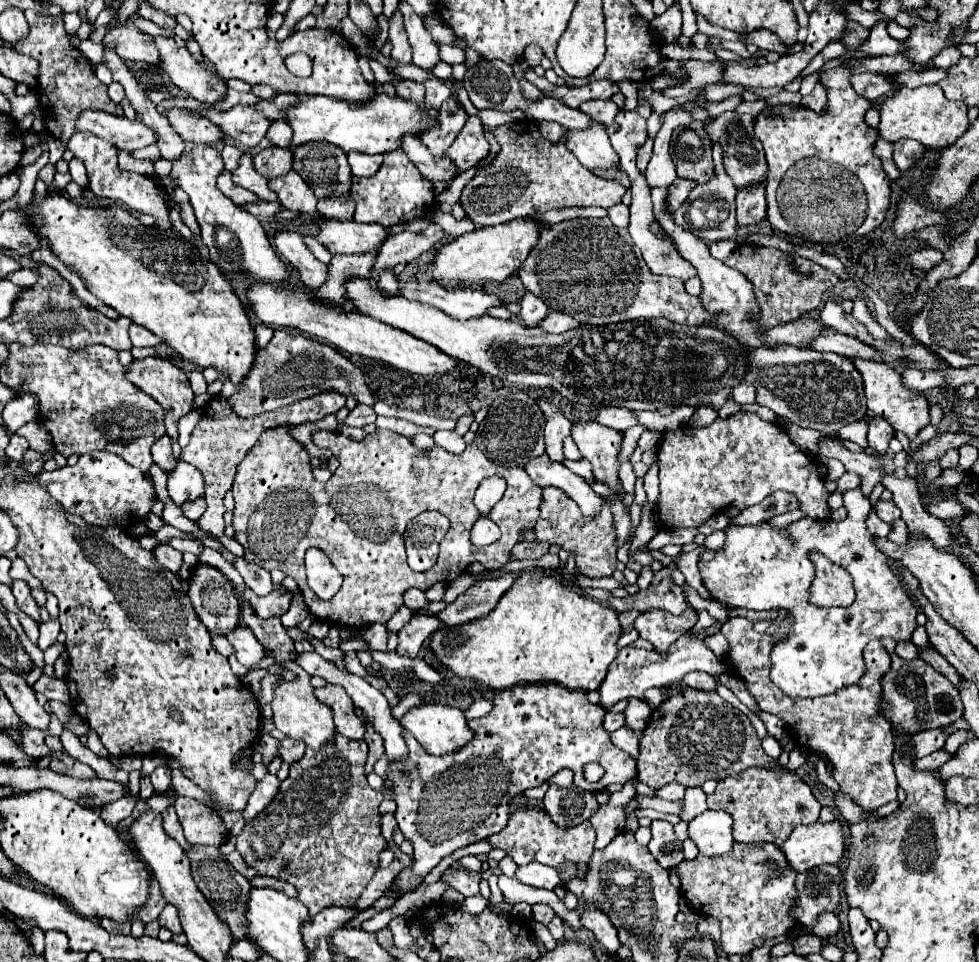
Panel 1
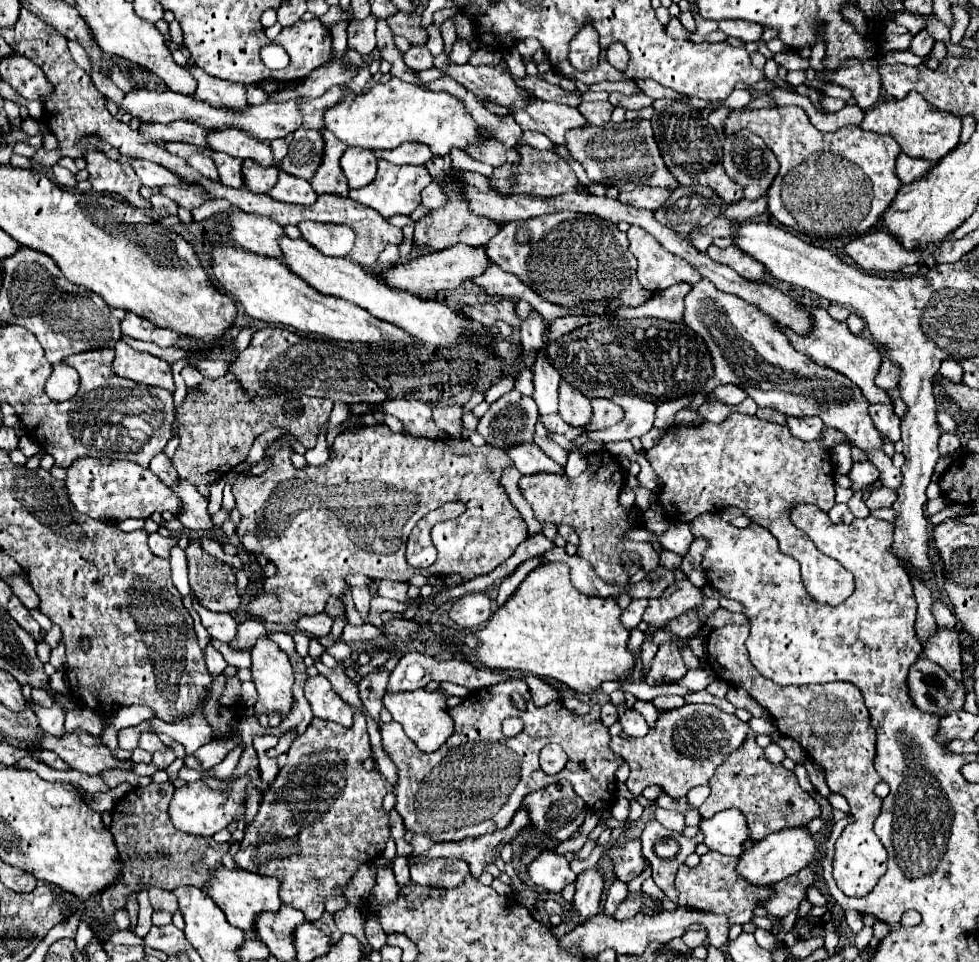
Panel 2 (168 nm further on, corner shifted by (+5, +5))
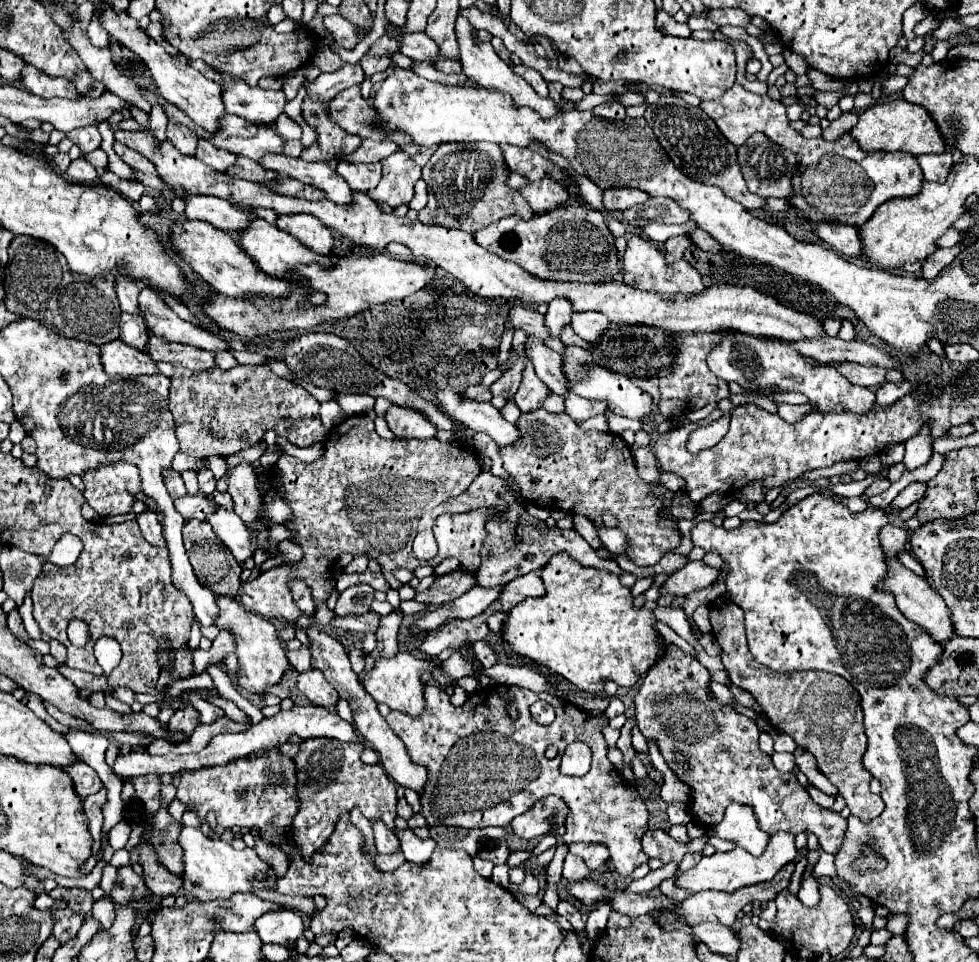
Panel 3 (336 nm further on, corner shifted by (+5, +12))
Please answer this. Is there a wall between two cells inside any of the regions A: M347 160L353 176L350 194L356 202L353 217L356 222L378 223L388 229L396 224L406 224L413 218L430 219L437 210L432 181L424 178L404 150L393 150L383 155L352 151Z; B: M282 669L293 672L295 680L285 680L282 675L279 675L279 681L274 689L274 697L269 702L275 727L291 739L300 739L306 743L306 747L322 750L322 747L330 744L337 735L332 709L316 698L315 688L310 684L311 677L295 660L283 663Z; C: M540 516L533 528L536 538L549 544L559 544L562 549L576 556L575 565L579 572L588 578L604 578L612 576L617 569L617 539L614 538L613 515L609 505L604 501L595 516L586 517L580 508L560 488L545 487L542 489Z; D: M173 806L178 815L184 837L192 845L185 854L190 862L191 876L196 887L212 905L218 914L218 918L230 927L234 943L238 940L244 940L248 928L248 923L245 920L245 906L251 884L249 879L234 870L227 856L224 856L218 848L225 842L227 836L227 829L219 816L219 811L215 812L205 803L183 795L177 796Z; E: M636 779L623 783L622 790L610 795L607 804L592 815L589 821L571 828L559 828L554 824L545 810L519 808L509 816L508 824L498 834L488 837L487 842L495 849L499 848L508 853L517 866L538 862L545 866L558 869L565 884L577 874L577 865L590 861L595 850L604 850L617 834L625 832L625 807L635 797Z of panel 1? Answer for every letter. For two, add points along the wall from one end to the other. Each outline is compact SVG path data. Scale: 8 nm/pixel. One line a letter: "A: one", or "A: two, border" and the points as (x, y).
A: two, border (383, 155), (380, 167), (372, 175), (353, 177)
B: one
C: one
D: two, border (191, 844), (199, 843), (217, 847)
E: two, border (589, 820), (591, 827), (596, 832), (595, 849)

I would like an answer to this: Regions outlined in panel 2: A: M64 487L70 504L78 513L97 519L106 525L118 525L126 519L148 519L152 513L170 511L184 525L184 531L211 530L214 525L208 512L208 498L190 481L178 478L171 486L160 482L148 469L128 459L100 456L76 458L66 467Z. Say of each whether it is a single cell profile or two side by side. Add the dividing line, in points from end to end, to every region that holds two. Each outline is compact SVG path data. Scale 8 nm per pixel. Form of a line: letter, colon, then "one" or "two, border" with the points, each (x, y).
A: two, border (169, 486), (168, 488), (179, 500), (179, 508), (175, 514)

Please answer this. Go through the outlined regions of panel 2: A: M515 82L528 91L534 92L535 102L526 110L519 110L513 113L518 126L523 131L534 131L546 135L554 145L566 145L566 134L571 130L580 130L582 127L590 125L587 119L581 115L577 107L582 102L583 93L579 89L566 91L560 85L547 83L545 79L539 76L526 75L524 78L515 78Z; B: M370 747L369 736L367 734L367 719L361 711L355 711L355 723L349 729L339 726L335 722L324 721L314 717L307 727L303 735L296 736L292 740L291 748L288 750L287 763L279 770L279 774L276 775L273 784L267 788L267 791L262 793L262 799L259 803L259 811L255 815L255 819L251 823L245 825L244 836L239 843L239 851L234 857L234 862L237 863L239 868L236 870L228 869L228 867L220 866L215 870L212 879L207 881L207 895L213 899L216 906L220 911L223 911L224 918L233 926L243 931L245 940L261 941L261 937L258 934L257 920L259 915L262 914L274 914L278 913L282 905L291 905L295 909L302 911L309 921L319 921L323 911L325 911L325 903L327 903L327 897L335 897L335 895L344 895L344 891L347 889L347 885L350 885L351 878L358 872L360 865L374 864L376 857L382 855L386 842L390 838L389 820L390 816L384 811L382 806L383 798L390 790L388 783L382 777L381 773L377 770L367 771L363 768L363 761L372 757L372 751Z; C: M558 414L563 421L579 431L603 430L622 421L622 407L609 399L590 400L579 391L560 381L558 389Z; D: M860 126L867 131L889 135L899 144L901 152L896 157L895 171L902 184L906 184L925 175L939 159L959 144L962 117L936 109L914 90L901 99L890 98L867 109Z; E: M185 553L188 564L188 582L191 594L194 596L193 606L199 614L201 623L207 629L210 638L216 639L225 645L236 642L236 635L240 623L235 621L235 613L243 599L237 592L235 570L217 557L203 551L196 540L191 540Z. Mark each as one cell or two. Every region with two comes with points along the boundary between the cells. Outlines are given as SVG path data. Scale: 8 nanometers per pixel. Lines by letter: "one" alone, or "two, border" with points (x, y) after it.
A: two, border (536, 98), (563, 103), (576, 108)
B: two, border (239, 868), (249, 870), (252, 873), (274, 876), (280, 883), (278, 895), (284, 903)
C: two, border (590, 400), (591, 416), (590, 423), (587, 426), (588, 429)
D: two, border (901, 152), (918, 157), (935, 162)
E: two, border (195, 598), (209, 610), (231, 613)

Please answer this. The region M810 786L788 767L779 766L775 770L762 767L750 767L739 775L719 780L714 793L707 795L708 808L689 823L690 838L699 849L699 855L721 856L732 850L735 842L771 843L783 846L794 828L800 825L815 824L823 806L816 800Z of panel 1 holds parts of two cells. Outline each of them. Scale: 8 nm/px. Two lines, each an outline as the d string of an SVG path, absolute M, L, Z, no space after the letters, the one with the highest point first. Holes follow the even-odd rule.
M779 766L775 770L750 767L739 775L719 780L714 793L707 795L707 805L709 810L723 810L733 816L735 842L771 843L779 847L794 828L819 821L823 806L812 793L810 786L788 767Z
M705 810L689 823L690 838L699 849L699 855L721 856L735 844L734 820L723 810Z

